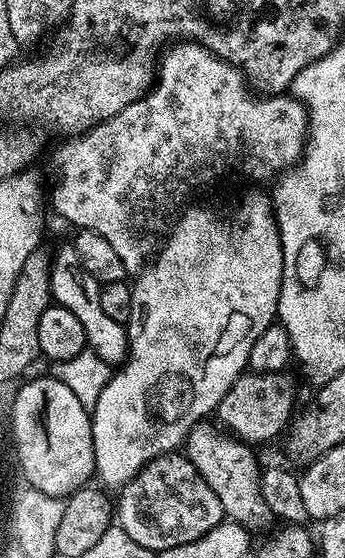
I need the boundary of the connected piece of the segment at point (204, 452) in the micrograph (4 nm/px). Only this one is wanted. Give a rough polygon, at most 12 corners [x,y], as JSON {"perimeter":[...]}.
{"perimeter":[[204,420],[185,456],[246,528],[272,514],[250,445]]}

